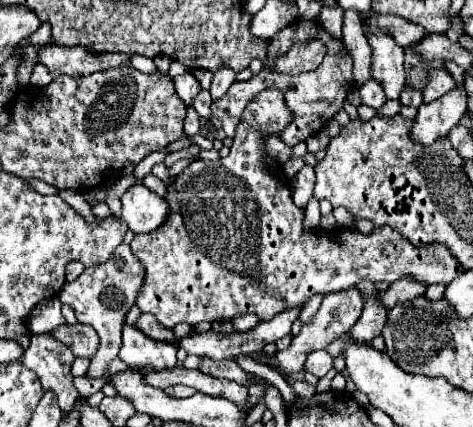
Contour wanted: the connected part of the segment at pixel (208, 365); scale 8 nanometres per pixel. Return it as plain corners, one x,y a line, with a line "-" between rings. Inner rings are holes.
201,358
201,366
199,370
203,374
209,374
213,378
225,378
225,380
233,380
233,382
241,382
241,384
247,384
249,382
249,374
245,370
239,368
239,364
235,364
233,360
221,360
221,362
215,362
211,358

